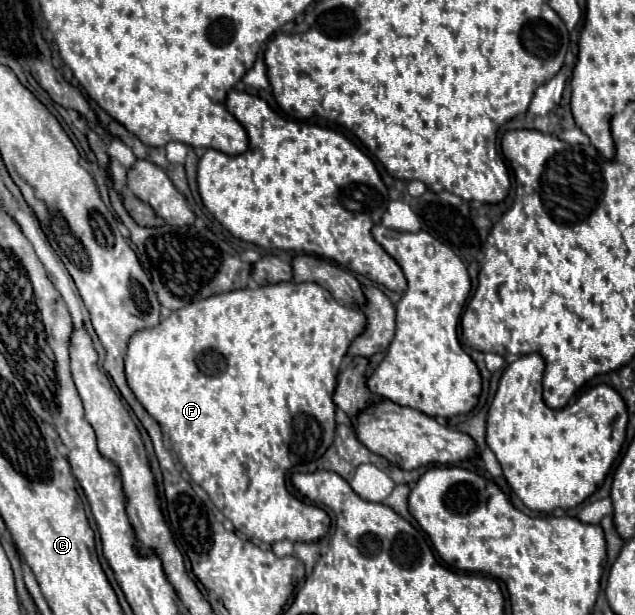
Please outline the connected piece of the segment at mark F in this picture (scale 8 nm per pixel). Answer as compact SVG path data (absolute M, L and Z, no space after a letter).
M290 281L290 283L262 285L258 289L240 289L240 291L220 293L220 295L212 295L212 297L194 301L194 303L174 311L168 319L160 321L158 327L150 329L150 331L134 333L128 341L128 351L126 351L124 357L125 376L128 379L130 389L136 395L136 399L144 405L144 409L160 423L162 431L168 435L180 463L190 473L192 481L198 483L208 493L212 503L220 509L220 513L226 519L232 521L236 531L244 533L250 539L256 537L256 539L266 541L266 543L276 543L276 541L282 541L282 539L310 543L310 541L318 541L320 537L326 535L326 531L330 527L330 517L322 507L308 505L308 503L300 501L298 497L294 497L286 489L284 473L290 467L294 467L296 463L314 461L314 459L322 457L326 453L326 449L332 445L334 429L336 429L336 421L334 421L336 405L332 401L332 393L336 389L336 377L340 373L340 365L342 365L342 359L348 353L350 343L364 329L366 329L366 315L362 311L354 309L354 307L338 303L318 283L292 283Z

